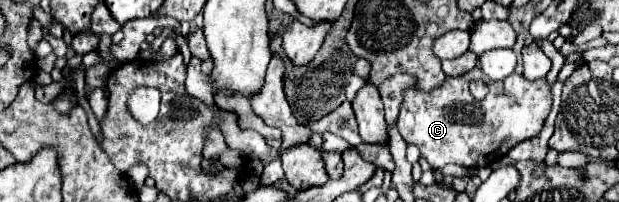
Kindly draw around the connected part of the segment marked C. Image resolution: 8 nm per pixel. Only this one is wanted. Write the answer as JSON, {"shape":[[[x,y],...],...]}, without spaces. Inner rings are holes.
{"shape":[[[475,66],[463,76],[445,78],[445,82],[431,92],[423,92],[415,86],[407,88],[399,106],[397,130],[407,144],[415,144],[419,148],[419,156],[435,170],[447,164],[483,168],[503,158],[519,142],[537,136],[551,112],[551,102],[551,86],[545,78],[527,80],[513,72],[505,80],[493,82],[485,78],[481,68]],[[475,78],[485,80],[489,86],[489,94],[483,100],[475,100],[469,92],[469,82]]]}

